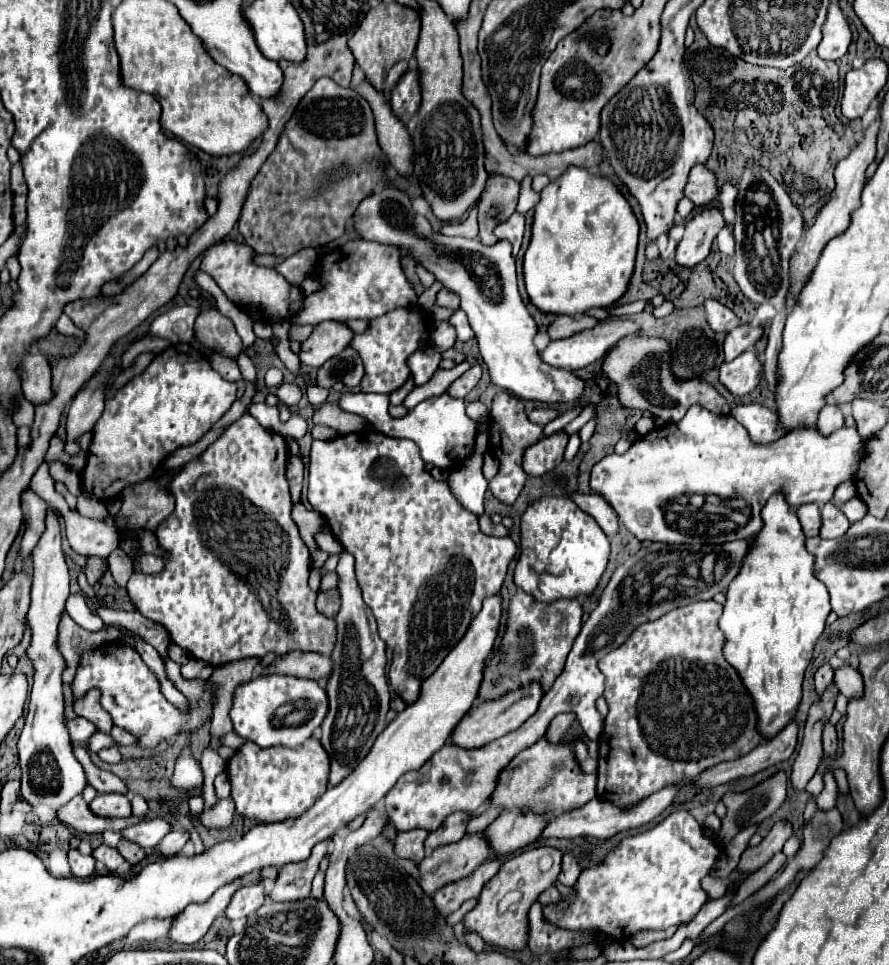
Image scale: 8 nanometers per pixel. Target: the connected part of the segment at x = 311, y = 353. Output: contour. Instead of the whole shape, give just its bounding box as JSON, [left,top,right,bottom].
[298,321,354,369]

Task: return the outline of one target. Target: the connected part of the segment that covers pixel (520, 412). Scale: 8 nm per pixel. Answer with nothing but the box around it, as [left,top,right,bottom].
[488,391,542,505]

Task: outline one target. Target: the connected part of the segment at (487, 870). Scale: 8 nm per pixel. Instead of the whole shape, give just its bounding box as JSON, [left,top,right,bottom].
[434,859,502,915]

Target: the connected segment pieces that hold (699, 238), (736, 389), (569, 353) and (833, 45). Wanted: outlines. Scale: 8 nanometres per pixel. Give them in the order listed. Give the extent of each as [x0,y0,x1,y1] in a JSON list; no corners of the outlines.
[[674,207,726,267],[720,349,762,395],[540,319,640,369],[818,3,852,61]]

